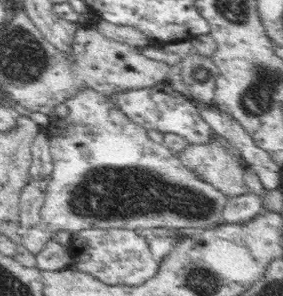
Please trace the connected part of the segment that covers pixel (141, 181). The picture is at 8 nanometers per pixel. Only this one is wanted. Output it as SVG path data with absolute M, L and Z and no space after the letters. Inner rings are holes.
M82 87L76 95L72 98L64 101L66 103L68 110L68 115L63 119L56 119L51 121L51 123L44 128L50 140L50 152L53 160L53 171L48 175L46 181L47 186L47 195L40 209L40 221L34 227L29 227L24 230L21 235L22 245L28 249L33 255L42 253L46 243L52 240L51 236L56 231L70 231L73 235L78 233L81 229L88 228L98 228L98 229L108 229L108 228L120 228L120 229L131 229L137 230L144 233L149 233L152 227L165 227L165 228L212 228L220 224L220 221L223 219L223 211L228 201L227 196L224 193L221 193L216 187L213 187L210 183L206 181L201 181L196 172L190 171L186 168L179 157L172 151L170 148L164 144L158 144L156 141L148 138L148 131L136 124L134 121L131 121L125 113L114 103L111 97L102 95L98 91L92 91L91 87Z

